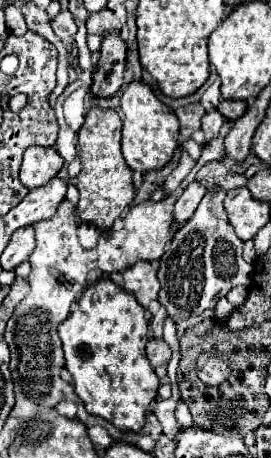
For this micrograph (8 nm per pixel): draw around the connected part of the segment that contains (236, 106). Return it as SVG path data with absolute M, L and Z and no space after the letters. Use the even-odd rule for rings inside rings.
M221 100L217 110L227 118L227 120L237 120L245 114L247 110L247 102L243 100Z

